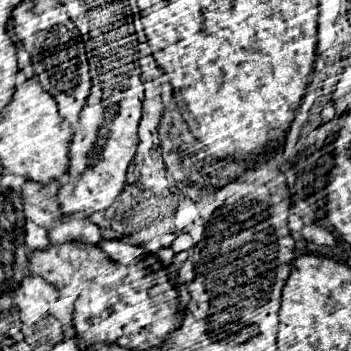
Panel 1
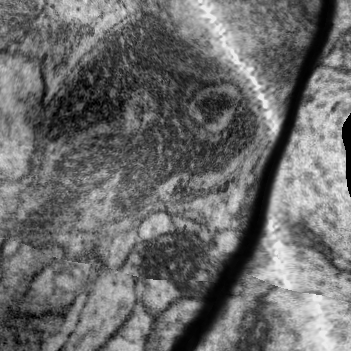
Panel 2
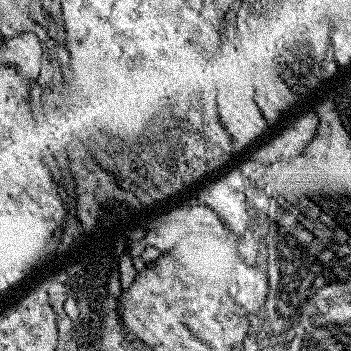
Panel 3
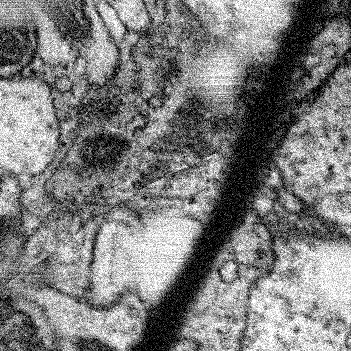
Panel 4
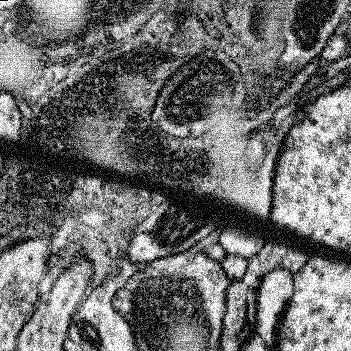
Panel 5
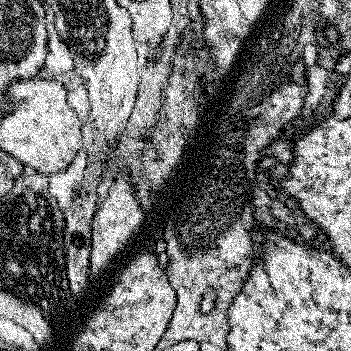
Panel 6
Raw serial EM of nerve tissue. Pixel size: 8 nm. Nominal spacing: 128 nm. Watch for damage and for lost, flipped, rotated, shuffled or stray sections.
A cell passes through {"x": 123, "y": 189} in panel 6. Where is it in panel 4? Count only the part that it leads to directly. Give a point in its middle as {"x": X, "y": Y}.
{"x": 120, "y": 247}

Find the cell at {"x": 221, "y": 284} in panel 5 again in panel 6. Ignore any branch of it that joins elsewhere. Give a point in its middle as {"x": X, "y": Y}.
{"x": 118, "y": 304}

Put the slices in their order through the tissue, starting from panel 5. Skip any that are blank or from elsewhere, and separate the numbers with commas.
5, 2, 4, 6, 3, 1

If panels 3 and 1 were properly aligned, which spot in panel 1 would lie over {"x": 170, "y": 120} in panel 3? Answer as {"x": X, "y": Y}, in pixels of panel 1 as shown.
{"x": 181, "y": 115}

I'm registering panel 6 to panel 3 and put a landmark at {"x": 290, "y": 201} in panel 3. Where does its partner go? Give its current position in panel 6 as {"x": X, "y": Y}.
{"x": 48, "y": 220}

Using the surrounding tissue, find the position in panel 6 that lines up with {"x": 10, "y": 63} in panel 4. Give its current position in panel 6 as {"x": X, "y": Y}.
{"x": 20, "y": 63}

